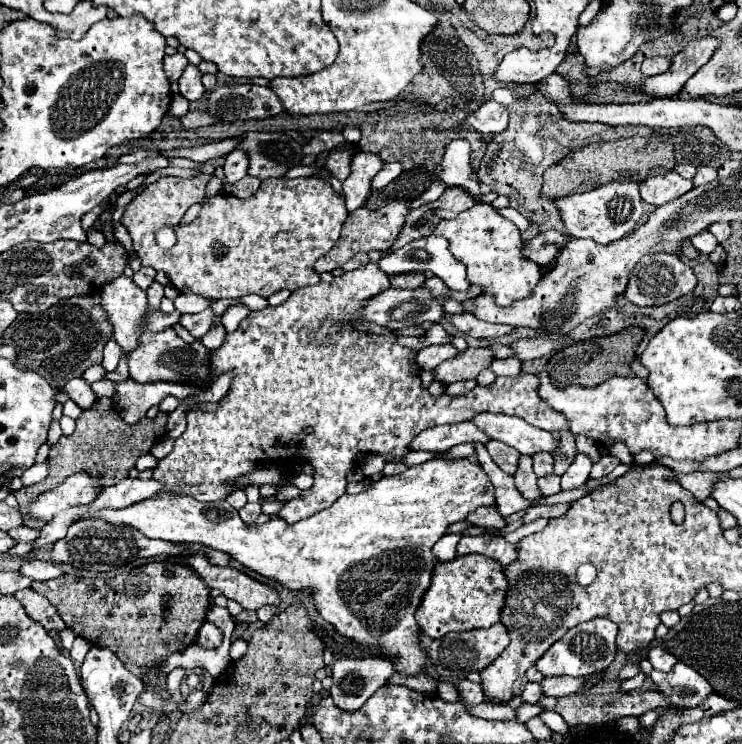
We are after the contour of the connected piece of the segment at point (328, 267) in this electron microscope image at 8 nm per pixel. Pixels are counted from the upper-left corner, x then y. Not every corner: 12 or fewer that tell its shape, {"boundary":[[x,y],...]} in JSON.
{"boundary":[[410,206],[348,214],[338,242],[314,264],[318,274],[342,268],[362,250],[390,250]]}

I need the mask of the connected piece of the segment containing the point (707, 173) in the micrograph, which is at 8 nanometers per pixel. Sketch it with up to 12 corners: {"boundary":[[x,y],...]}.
{"boundary":[[700,166],[692,178],[694,186],[716,178],[716,168]]}

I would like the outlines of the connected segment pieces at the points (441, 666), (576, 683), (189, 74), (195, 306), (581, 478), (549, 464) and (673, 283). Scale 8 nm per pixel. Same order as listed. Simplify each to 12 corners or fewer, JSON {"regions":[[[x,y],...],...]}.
{"regions":[[[486,630],[450,632],[426,652],[440,680],[482,672],[510,636]],[[544,678],[544,696],[566,696],[584,686],[584,678]],[[188,64],[180,82],[186,100],[200,100],[204,90],[198,66]],[[180,294],[174,300],[182,314],[198,313],[210,300],[196,294]],[[578,454],[562,476],[562,490],[586,484],[592,460]],[[534,454],[534,474],[538,478],[554,474],[550,454]],[[648,254],[632,268],[626,300],[662,306],[696,288],[676,254]]]}

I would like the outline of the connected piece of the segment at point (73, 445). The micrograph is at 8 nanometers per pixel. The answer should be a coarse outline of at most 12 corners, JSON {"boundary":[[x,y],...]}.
{"boundary":[[108,398],[48,454],[44,488],[74,472],[122,480],[166,434],[166,414],[136,426]]}

